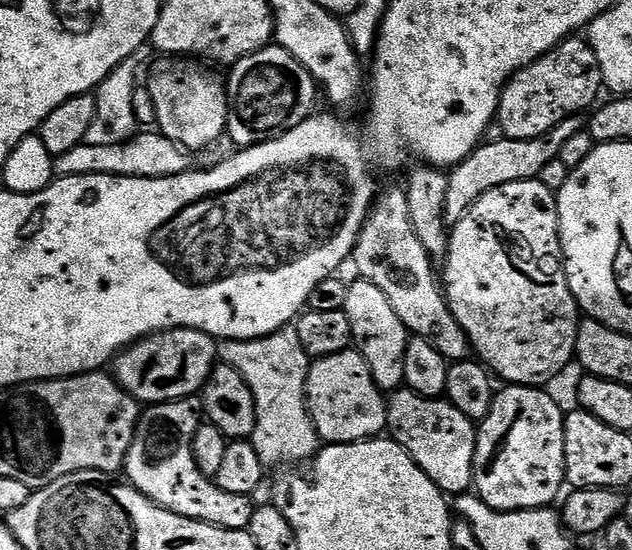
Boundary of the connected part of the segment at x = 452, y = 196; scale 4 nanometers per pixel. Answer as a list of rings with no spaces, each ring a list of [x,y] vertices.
[[[576,116],[566,118],[548,134],[542,134],[529,140],[499,136],[496,142],[484,141],[465,161],[457,163],[447,174],[449,192],[445,192],[443,219],[446,220],[448,227],[453,227],[459,223],[471,211],[473,203],[481,200],[481,196],[485,196],[485,192],[489,192],[493,188],[501,188],[505,184],[538,179],[541,168],[545,168],[545,164],[549,164],[549,160],[558,158],[561,147],[572,136],[577,136],[577,132],[581,132],[584,128],[584,119]]]

